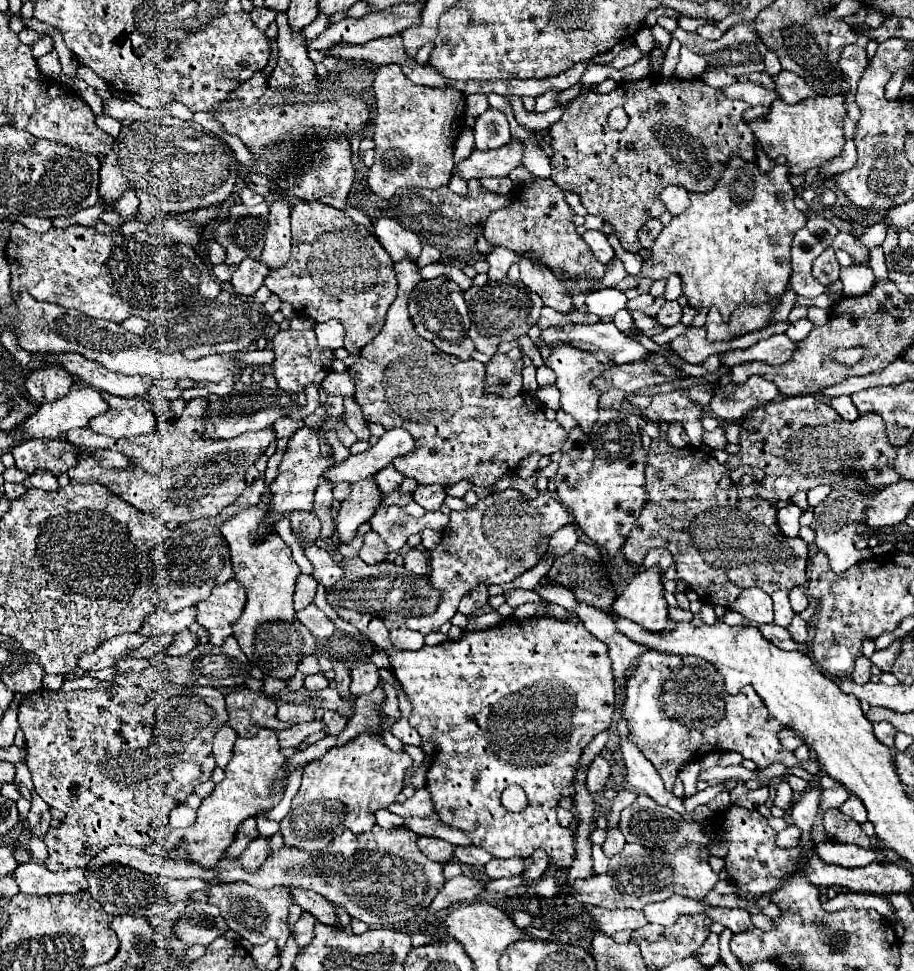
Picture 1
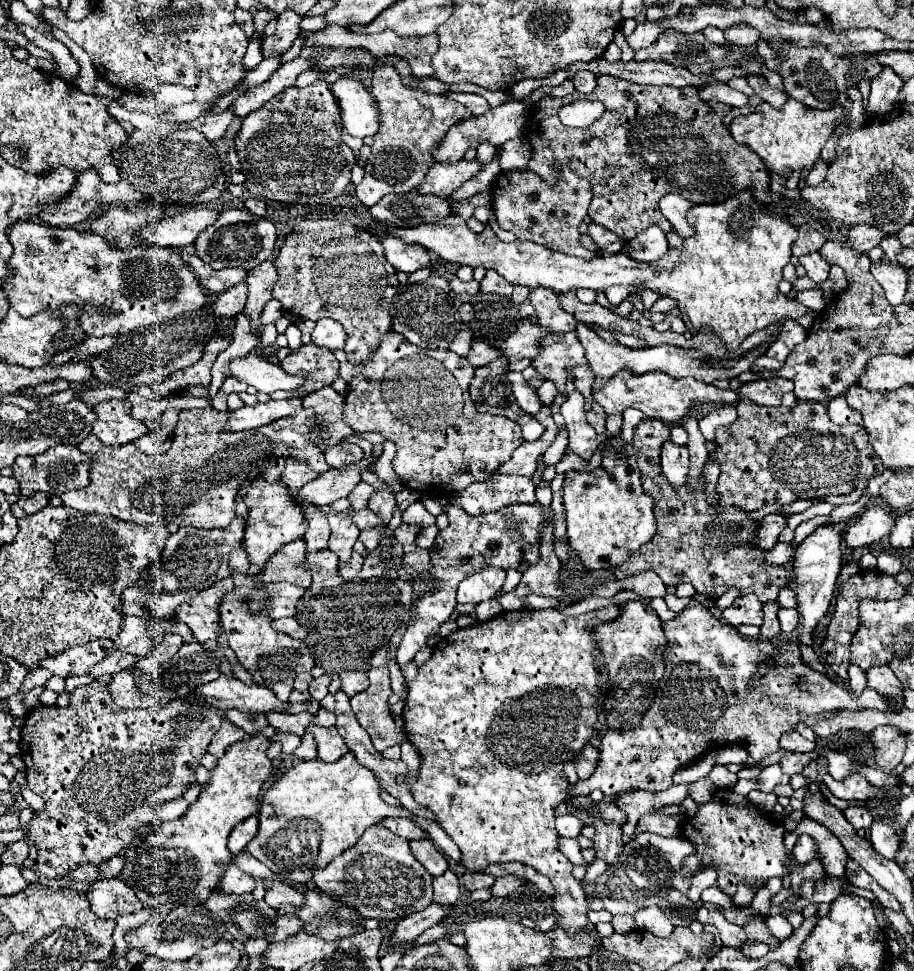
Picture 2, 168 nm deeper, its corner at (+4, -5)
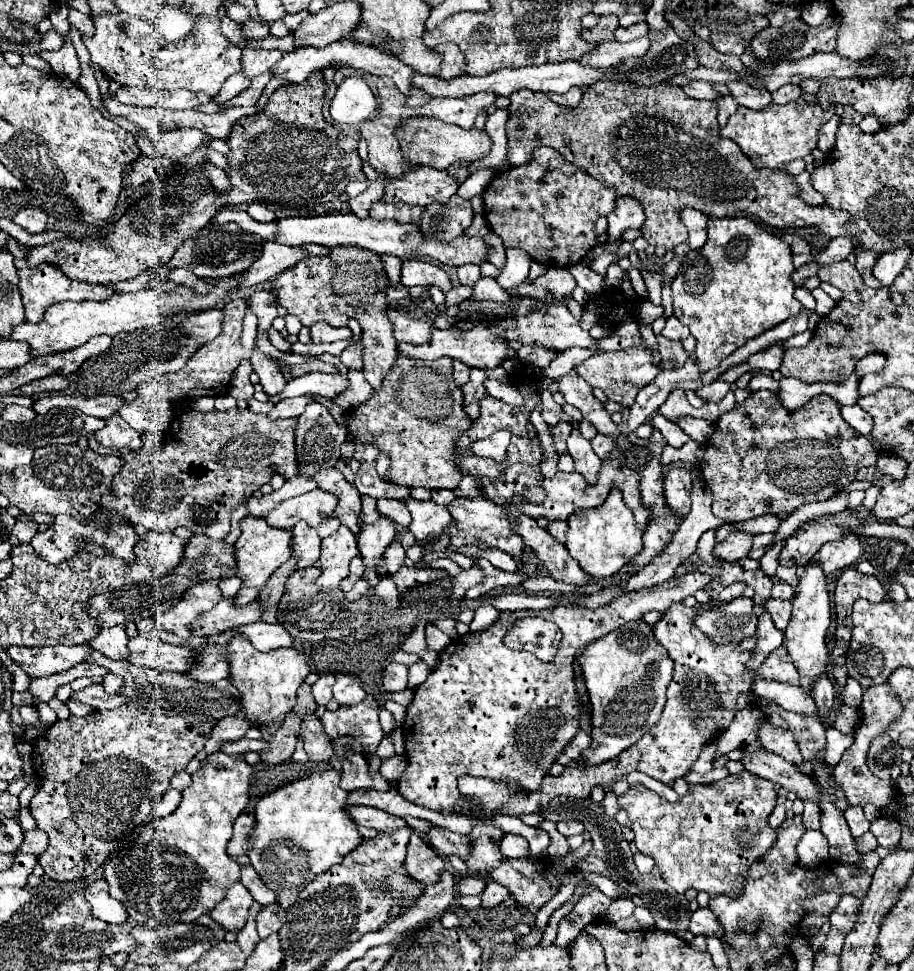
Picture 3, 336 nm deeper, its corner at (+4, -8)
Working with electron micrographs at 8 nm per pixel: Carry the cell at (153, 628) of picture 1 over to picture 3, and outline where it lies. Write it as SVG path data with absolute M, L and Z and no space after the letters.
M114 626L114 628L102 628L100 634L90 640L90 644L106 654L108 658L112 660L122 660L122 658L128 658L130 656L130 650L128 650L128 636L124 632L124 626Z

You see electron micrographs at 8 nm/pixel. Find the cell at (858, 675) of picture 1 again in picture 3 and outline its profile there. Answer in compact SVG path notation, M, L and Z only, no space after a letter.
M848 678L844 688L844 704L860 708L860 702L862 702L862 686L856 678Z

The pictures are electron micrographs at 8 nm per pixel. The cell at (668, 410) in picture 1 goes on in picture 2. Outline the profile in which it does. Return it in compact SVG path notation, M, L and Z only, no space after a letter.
M620 371L620 375L614 375L604 383L600 391L594 393L594 401L604 407L606 415L622 415L626 407L640 409L650 419L662 419L664 423L680 423L682 417L686 417L694 403L720 403L720 405L734 405L740 395L736 391L728 389L722 391L714 385L706 385L702 381L696 381L692 377L674 379L664 373L648 373L648 375L632 375L632 371Z

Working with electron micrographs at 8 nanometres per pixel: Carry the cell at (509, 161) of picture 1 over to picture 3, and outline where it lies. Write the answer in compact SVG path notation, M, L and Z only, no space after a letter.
M418 166L408 178L388 182L386 202L406 202L416 206L428 206L434 202L448 202L458 190L458 180L446 170L436 170L430 166Z

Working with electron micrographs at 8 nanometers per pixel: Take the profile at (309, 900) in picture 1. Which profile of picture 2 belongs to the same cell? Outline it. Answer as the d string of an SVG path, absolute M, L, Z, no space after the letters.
M264 879L264 889L266 889L264 899L272 909L278 909L278 905L282 905L282 903L290 903L294 907L300 907L304 903L304 895L282 881Z

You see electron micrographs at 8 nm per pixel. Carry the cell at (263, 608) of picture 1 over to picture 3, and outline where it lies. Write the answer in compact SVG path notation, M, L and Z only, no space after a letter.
M234 634L228 640L226 658L230 662L230 678L242 694L242 714L260 724L282 722L296 704L298 686L310 674L306 656L300 650L276 648L270 652L258 652L244 634Z

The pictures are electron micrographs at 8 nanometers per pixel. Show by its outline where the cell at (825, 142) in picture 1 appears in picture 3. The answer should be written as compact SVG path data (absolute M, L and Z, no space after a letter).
M794 100L784 106L770 104L764 110L738 108L728 124L720 130L720 136L734 140L742 152L754 162L756 168L780 170L796 158L808 156L818 146L818 130L835 114L835 108L824 111L818 104L808 104L804 100Z

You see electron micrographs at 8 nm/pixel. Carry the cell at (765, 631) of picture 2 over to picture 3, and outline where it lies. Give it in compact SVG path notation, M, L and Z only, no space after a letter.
M764 612L764 614L758 618L756 638L758 638L758 642L756 642L756 648L754 648L754 656L752 656L752 660L748 660L752 668L758 668L758 666L766 660L766 656L768 656L774 648L782 646L782 642L784 642L784 634L774 626L772 618L768 616L768 612Z

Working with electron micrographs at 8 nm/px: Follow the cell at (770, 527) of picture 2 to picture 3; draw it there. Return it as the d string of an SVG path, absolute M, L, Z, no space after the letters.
M732 532L724 542L718 542L714 546L712 554L718 558L726 558L728 562L748 558L748 552L752 550L752 538L754 534L748 532Z

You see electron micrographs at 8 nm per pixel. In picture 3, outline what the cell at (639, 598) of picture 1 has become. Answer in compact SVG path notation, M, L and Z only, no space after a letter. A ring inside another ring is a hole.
M638 620L626 626L624 632L620 628L588 644L580 656L580 666L592 702L592 746L584 750L580 760L586 764L600 764L616 758L658 722L666 702L666 686L672 680L674 662L664 646L656 642L652 626ZM630 636L638 636L644 642L640 650L626 648L626 640Z

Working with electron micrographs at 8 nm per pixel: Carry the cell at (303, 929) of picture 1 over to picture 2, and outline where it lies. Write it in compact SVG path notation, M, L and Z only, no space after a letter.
M280 915L276 917L274 921L274 927L276 931L272 933L272 941L284 941L286 937L298 933L302 927L300 927L300 919L296 915Z

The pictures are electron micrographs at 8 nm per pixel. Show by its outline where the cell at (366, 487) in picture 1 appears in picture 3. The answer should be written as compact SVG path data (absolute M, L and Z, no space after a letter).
M340 526L338 532L322 540L322 576L316 580L316 584L322 588L338 588L340 580L348 576L350 560L354 556L358 556L356 536L346 526Z

